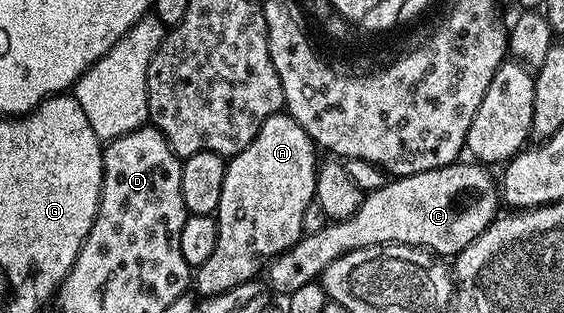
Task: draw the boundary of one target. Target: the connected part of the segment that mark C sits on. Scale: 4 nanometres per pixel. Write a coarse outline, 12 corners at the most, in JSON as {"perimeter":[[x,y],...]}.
{"perimeter":[[485,165],[386,180],[269,259],[282,296],[365,246],[457,256],[499,213]]}

